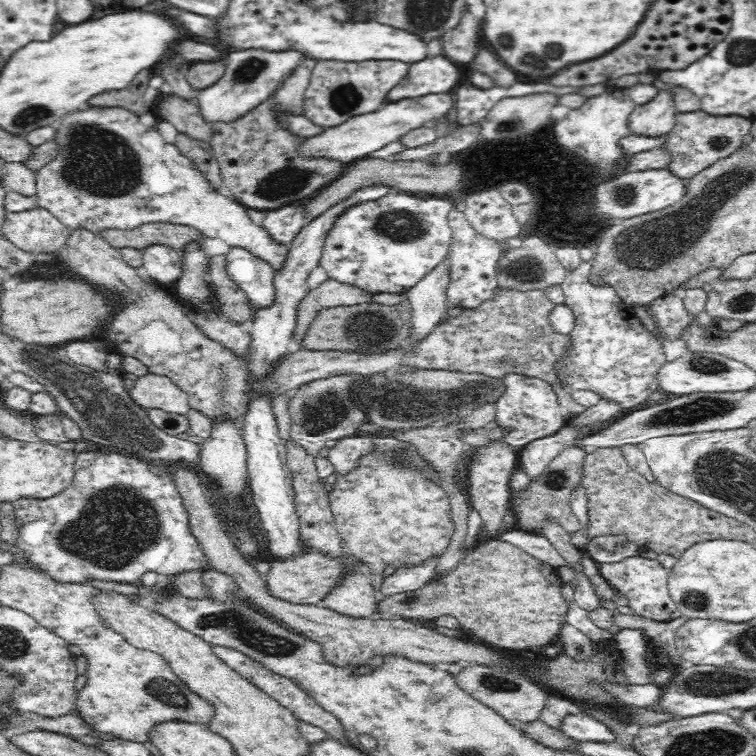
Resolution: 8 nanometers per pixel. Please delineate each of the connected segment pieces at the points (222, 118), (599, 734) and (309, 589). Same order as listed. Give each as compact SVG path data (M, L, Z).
M266 50L232 51L226 59L226 72L213 86L203 89L196 98L200 113L208 124L214 122L236 122L252 109L260 106L282 84L306 56L296 50L272 52Z
M586 713L566 714L560 730L570 738L580 742L591 740L592 742L612 742L618 740L606 724L596 720Z
M301 553L290 559L278 559L263 578L269 595L292 604L316 605L340 583L344 575L344 563L322 553Z

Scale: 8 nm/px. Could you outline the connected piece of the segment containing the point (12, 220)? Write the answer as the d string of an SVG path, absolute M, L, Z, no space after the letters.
M40 206L32 210L7 213L1 226L1 234L20 250L38 250L42 253L64 250L72 230Z

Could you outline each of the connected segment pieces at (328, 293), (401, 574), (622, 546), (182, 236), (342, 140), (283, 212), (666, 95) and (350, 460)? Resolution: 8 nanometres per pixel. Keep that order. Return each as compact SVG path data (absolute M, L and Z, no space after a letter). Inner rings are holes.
M327 279L317 288L307 292L301 300L297 312L296 336L301 343L318 312L325 308L335 306L354 306L357 304L372 303L372 293L368 293L357 286L342 284L341 282Z
M432 558L422 566L395 570L396 572L392 576L384 579L377 594L378 600L388 598L394 594L404 594L405 592L418 590L434 580L436 566L437 558Z
M598 536L590 539L584 553L597 564L605 564L639 556L640 548L629 542L626 536Z
M165 222L144 223L132 230L108 229L101 234L114 248L136 248L141 251L158 243L184 252L188 245L198 243L201 246L204 240L204 234L200 234L198 229Z
M450 93L428 94L417 98L406 98L391 103L386 103L377 111L369 114L360 114L350 118L339 126L326 128L316 136L302 138L299 143L298 154L300 157L328 157L347 163L368 157L370 152L384 148L390 142L398 141L400 136L410 133L432 122L444 118L448 110L454 106Z
M286 205L266 211L262 226L276 243L290 246L298 233L308 224L306 211L301 205Z
M660 85L660 94L643 105L636 105L629 117L629 131L648 137L667 136L676 126L673 94Z
M364 434L341 438L327 456L334 465L335 472L346 474L354 470L360 456L370 454L374 450L372 442L373 439Z

